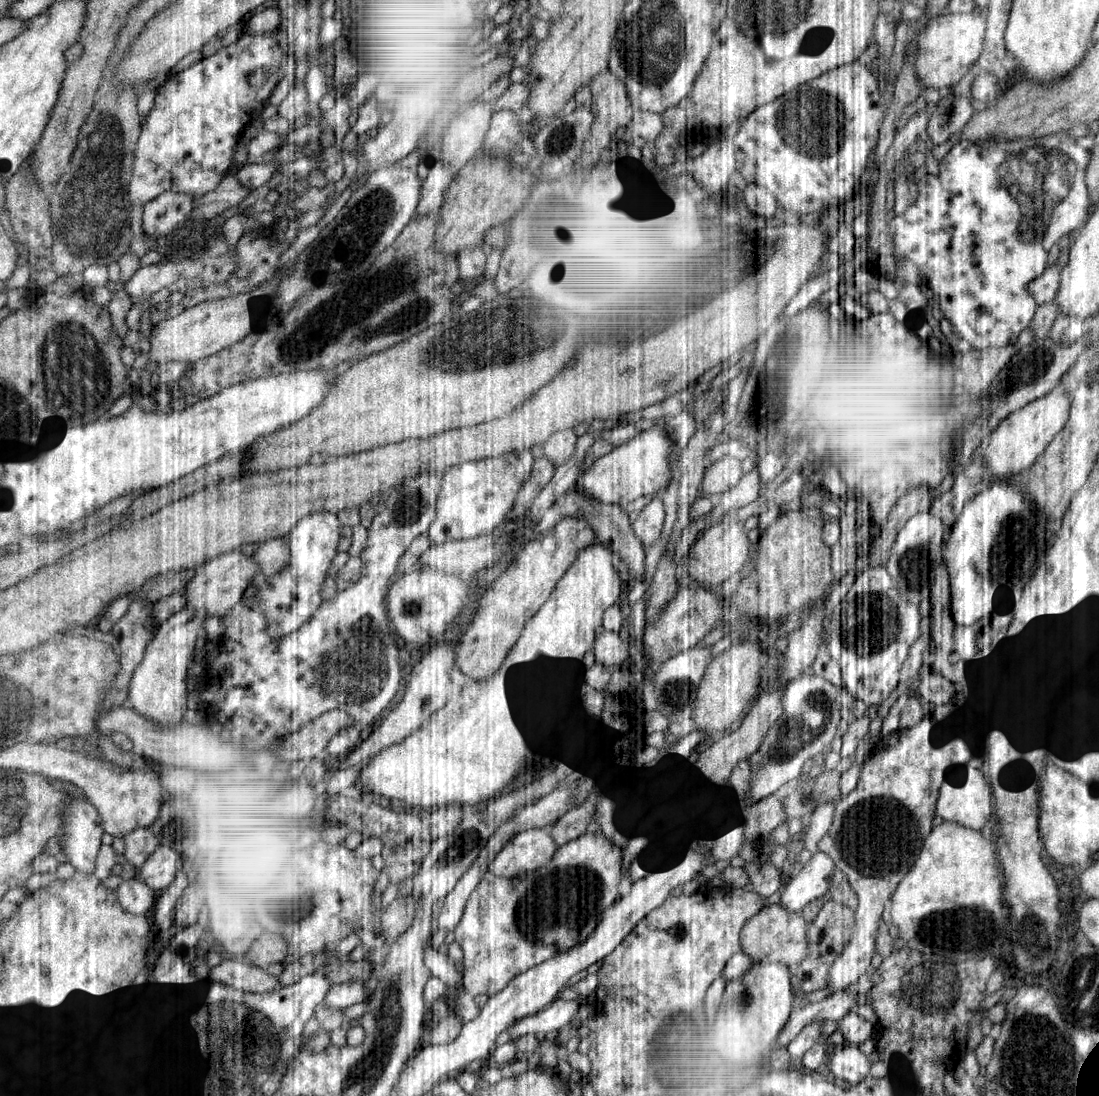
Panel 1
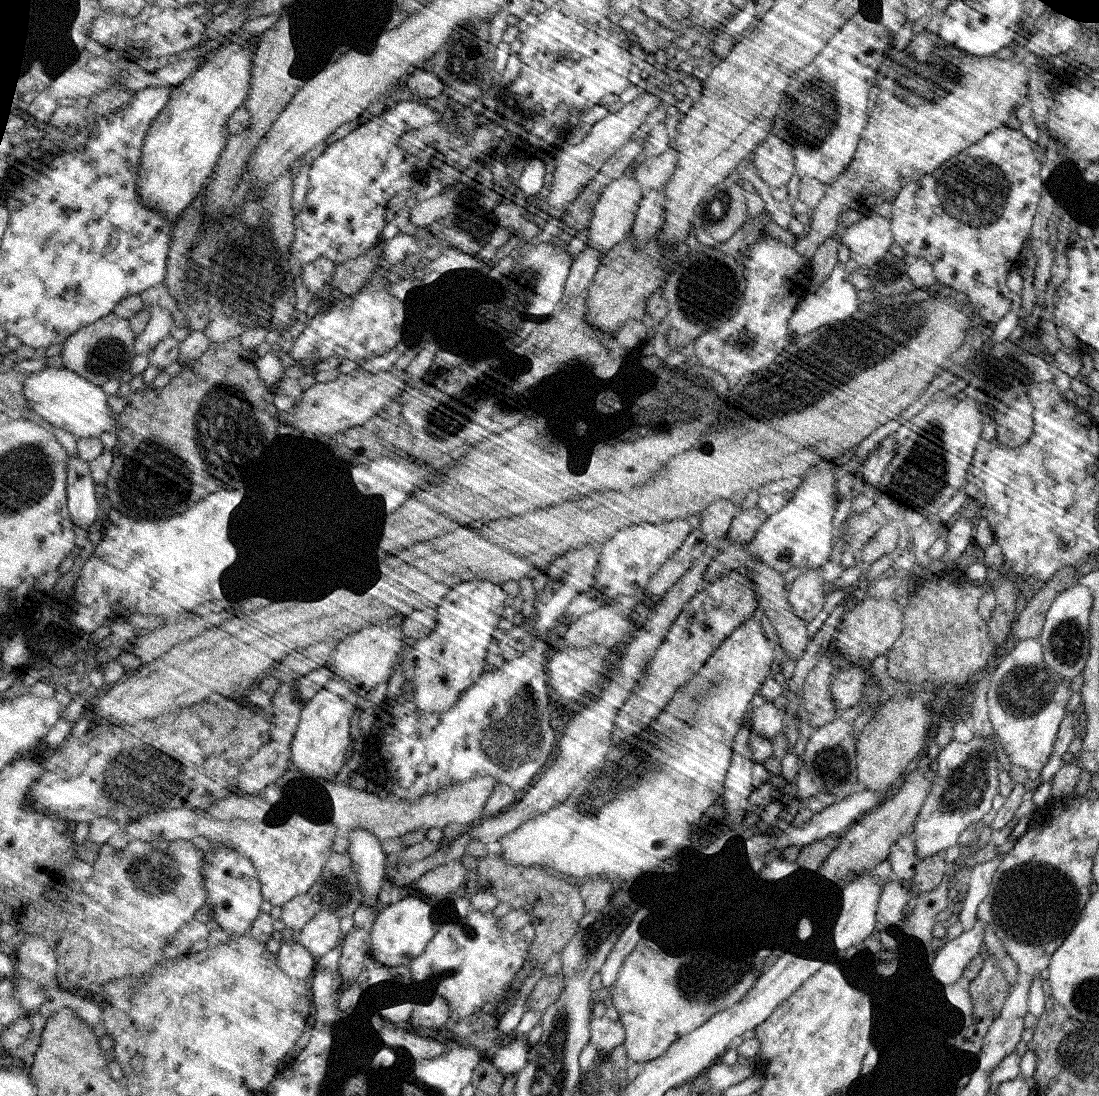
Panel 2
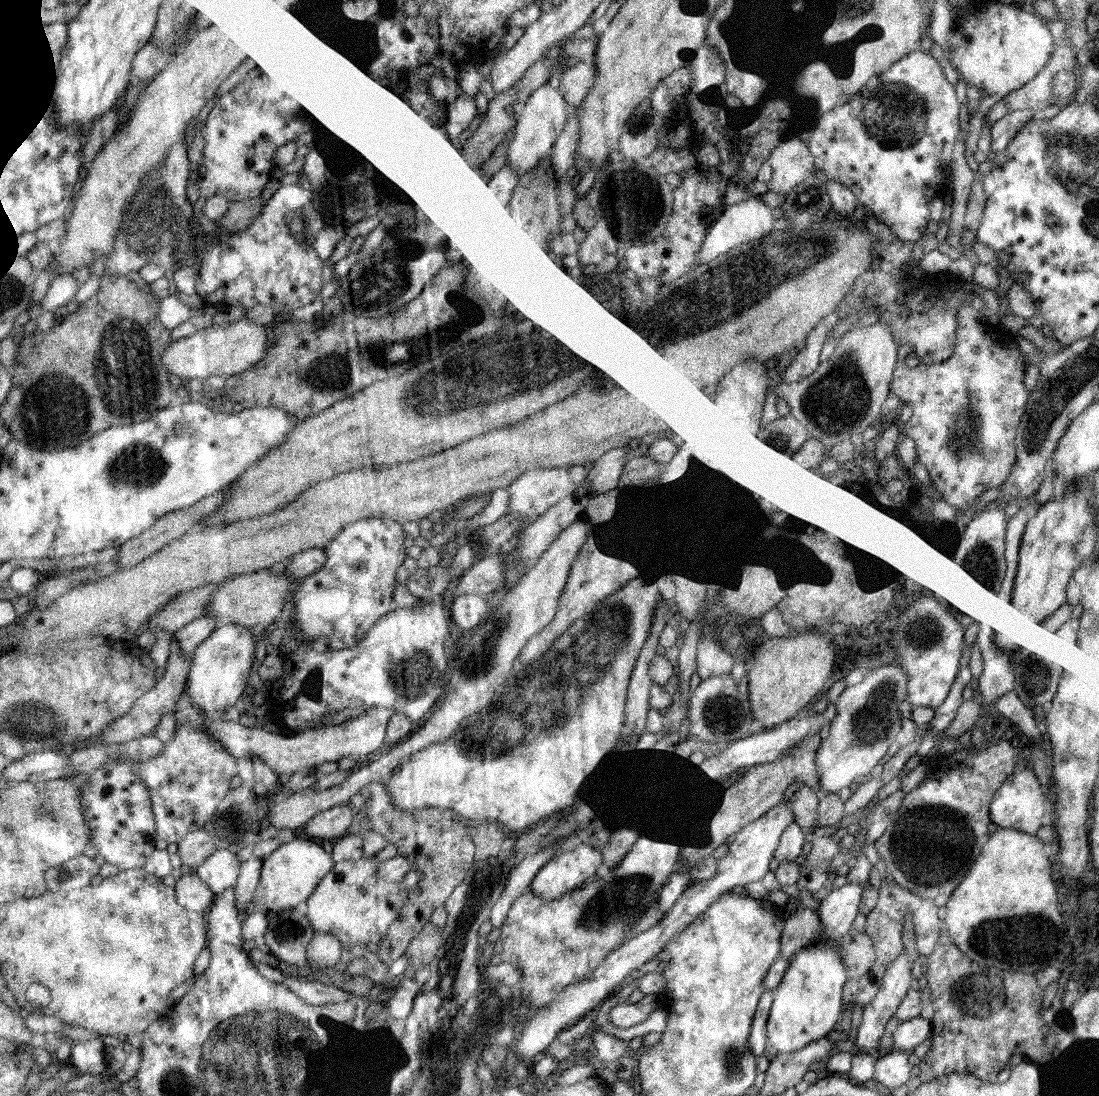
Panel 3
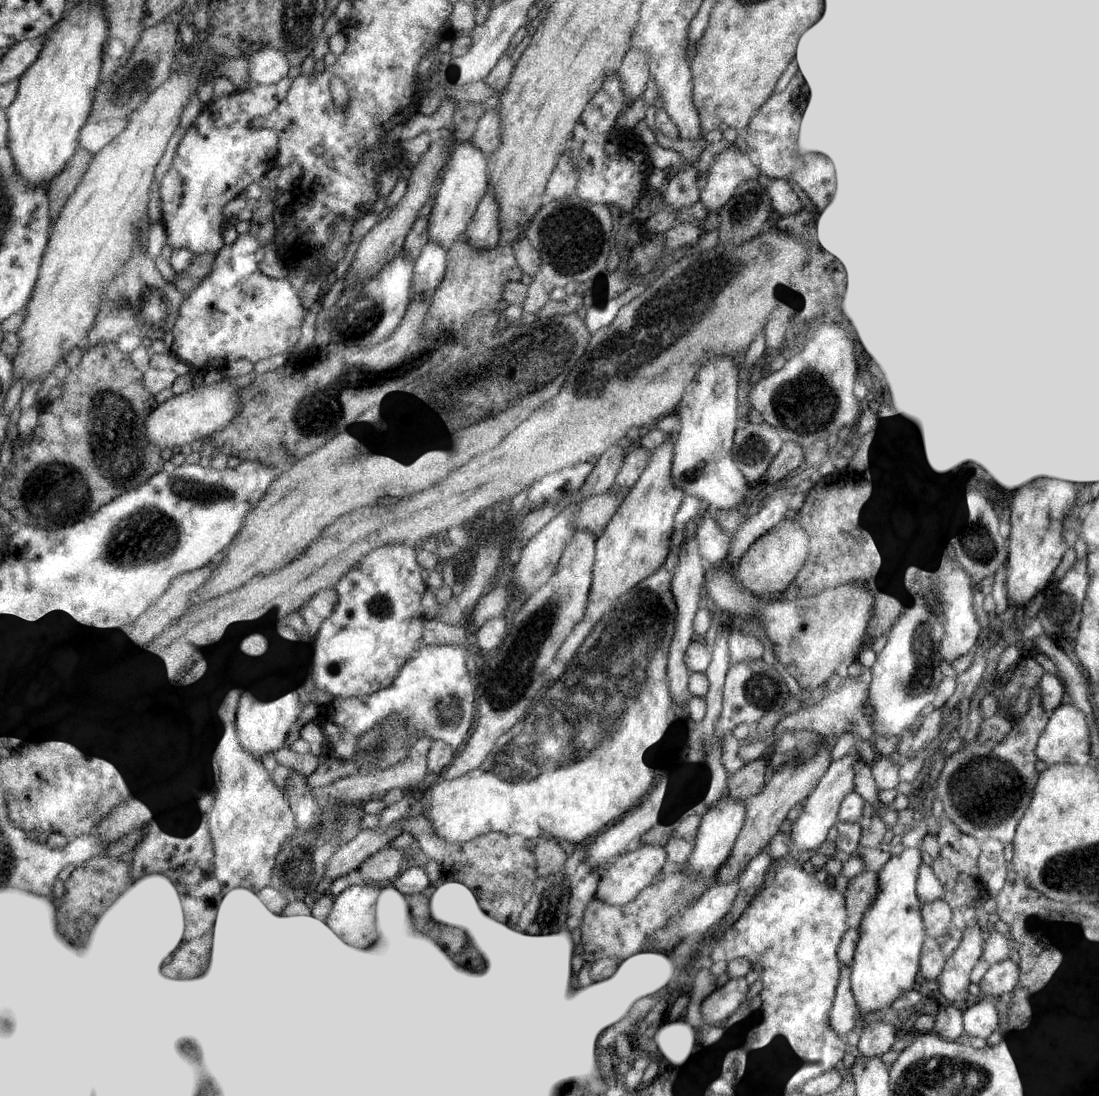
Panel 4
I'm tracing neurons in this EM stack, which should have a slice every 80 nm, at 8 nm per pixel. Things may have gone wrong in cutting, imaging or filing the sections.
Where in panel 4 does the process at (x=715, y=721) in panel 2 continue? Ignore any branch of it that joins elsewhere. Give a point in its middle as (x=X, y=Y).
(x=585, y=752)

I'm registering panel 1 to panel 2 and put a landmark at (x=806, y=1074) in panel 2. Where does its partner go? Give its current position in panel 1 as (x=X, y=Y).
(x=649, y=1008)

